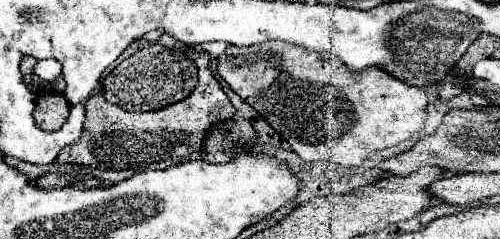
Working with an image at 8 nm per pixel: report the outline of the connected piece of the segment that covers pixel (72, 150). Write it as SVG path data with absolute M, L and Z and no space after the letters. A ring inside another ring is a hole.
M199 55L195 59L195 65L199 69L199 83L189 97L153 113L123 111L117 105L111 105L99 93L89 97L85 103L87 121L83 127L83 135L75 145L65 147L57 155L57 163L59 165L73 163L73 165L121 171L121 169L141 169L165 159L183 159L189 153L203 149L211 127L221 121L233 119L235 115L235 107L223 93L219 81L213 77L209 61L211 61L209 55Z

